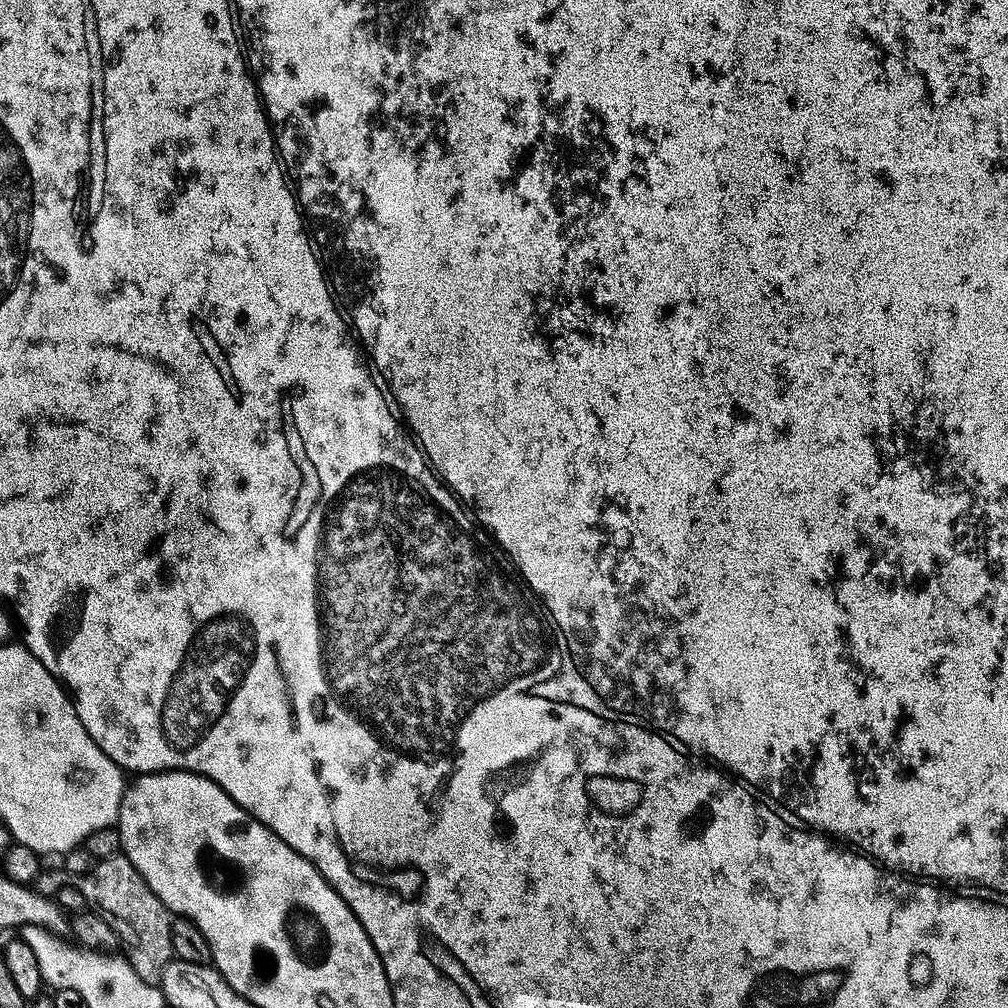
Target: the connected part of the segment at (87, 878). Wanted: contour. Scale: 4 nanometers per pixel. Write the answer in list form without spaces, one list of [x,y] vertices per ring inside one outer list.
[[[121,854],[96,863],[90,874],[79,877],[78,887],[86,898],[88,908],[101,916],[114,930],[114,934],[118,934],[123,955],[131,964],[134,974],[138,974],[142,982],[159,985],[163,972],[174,960],[174,916],[150,890],[146,878],[142,878],[128,857]]]

